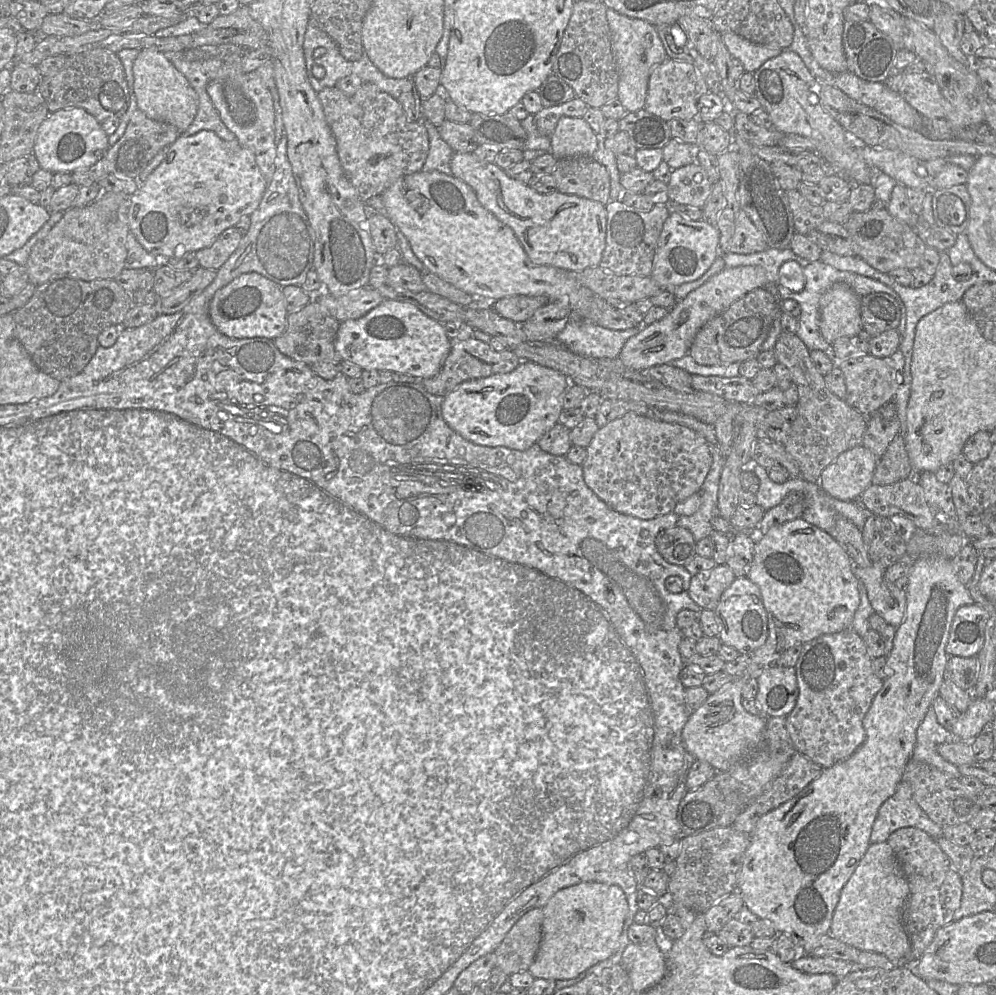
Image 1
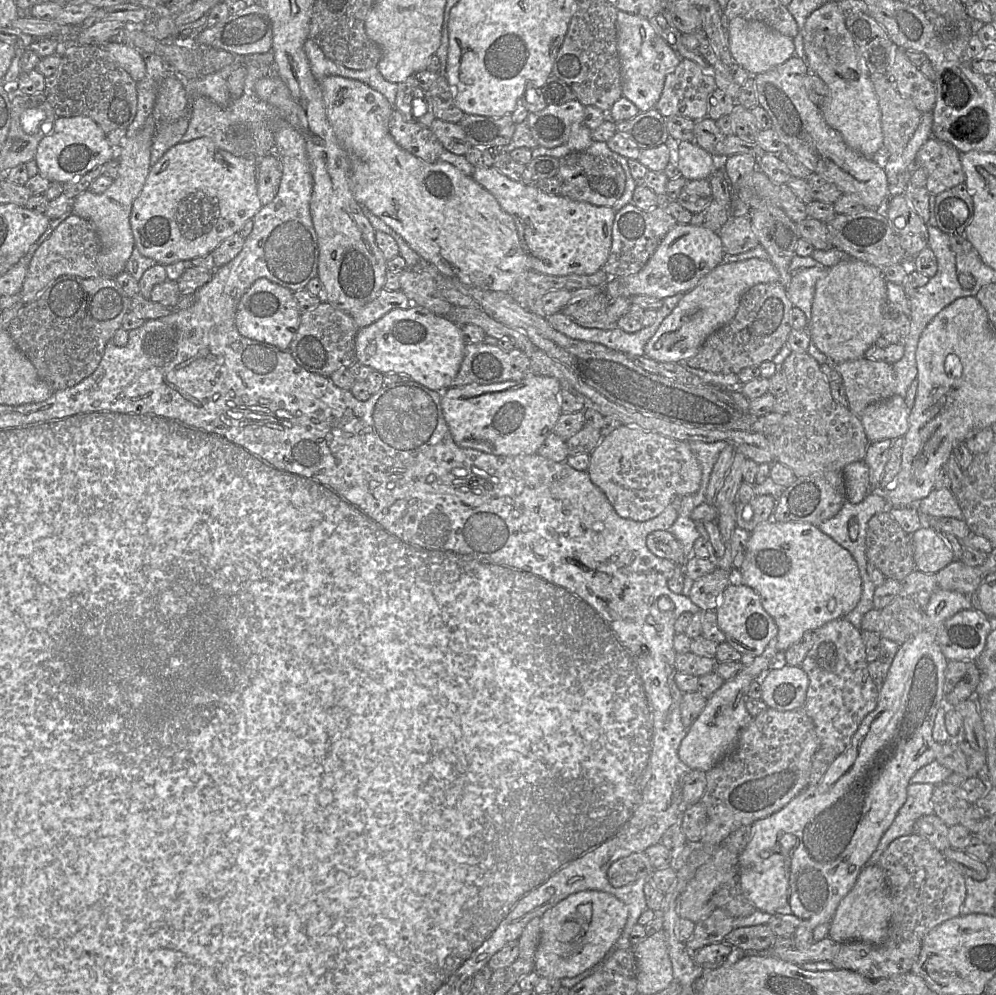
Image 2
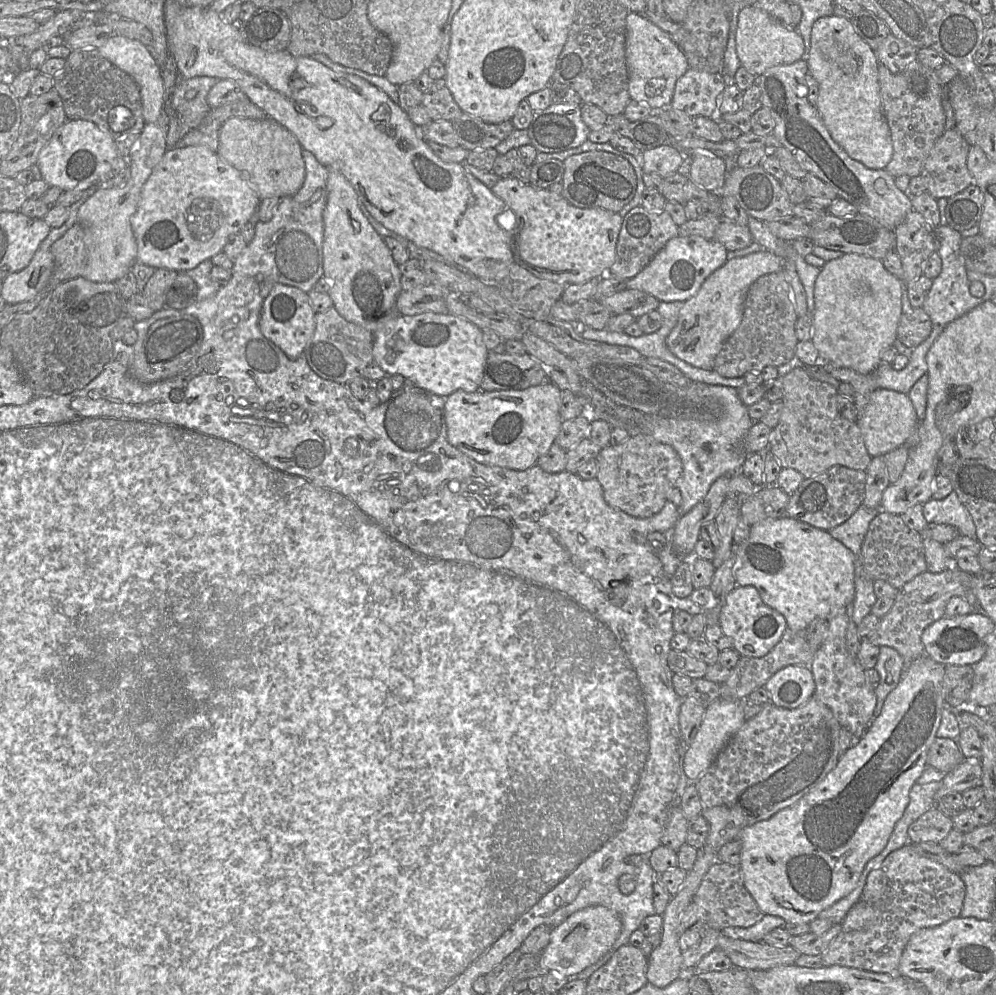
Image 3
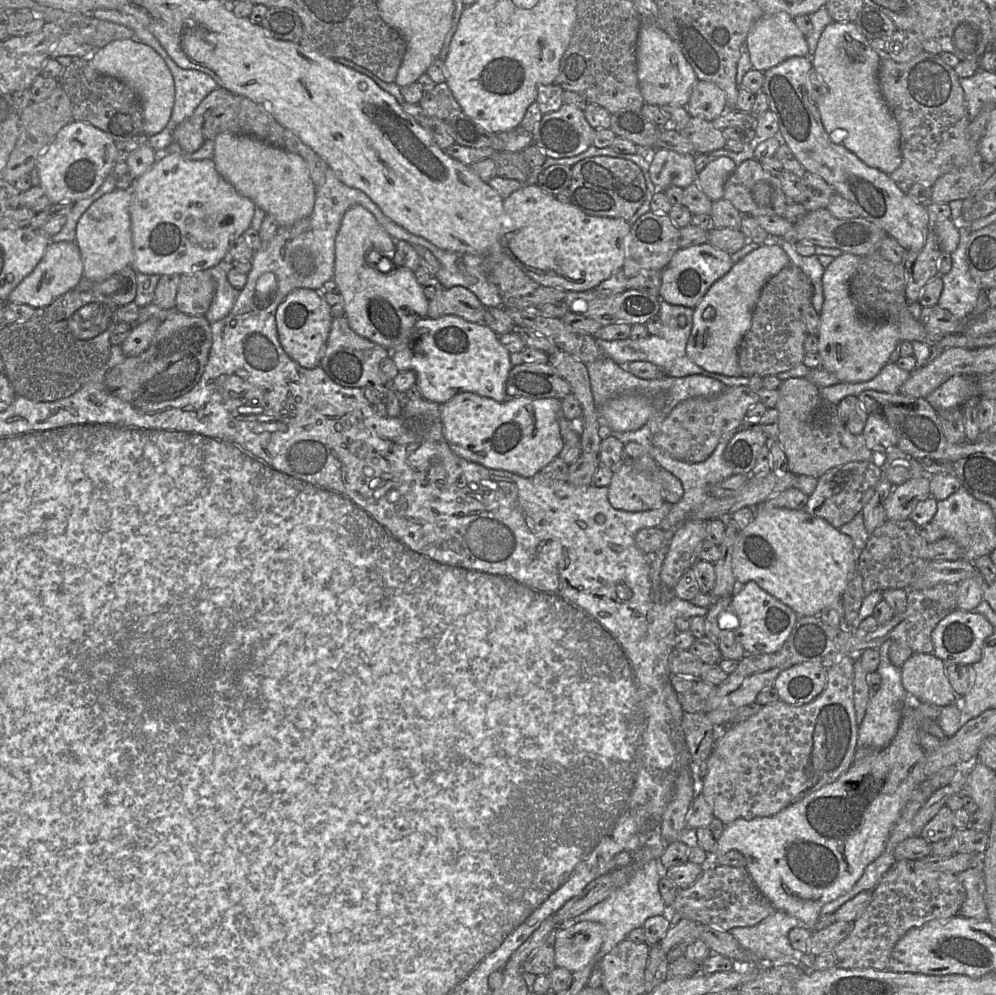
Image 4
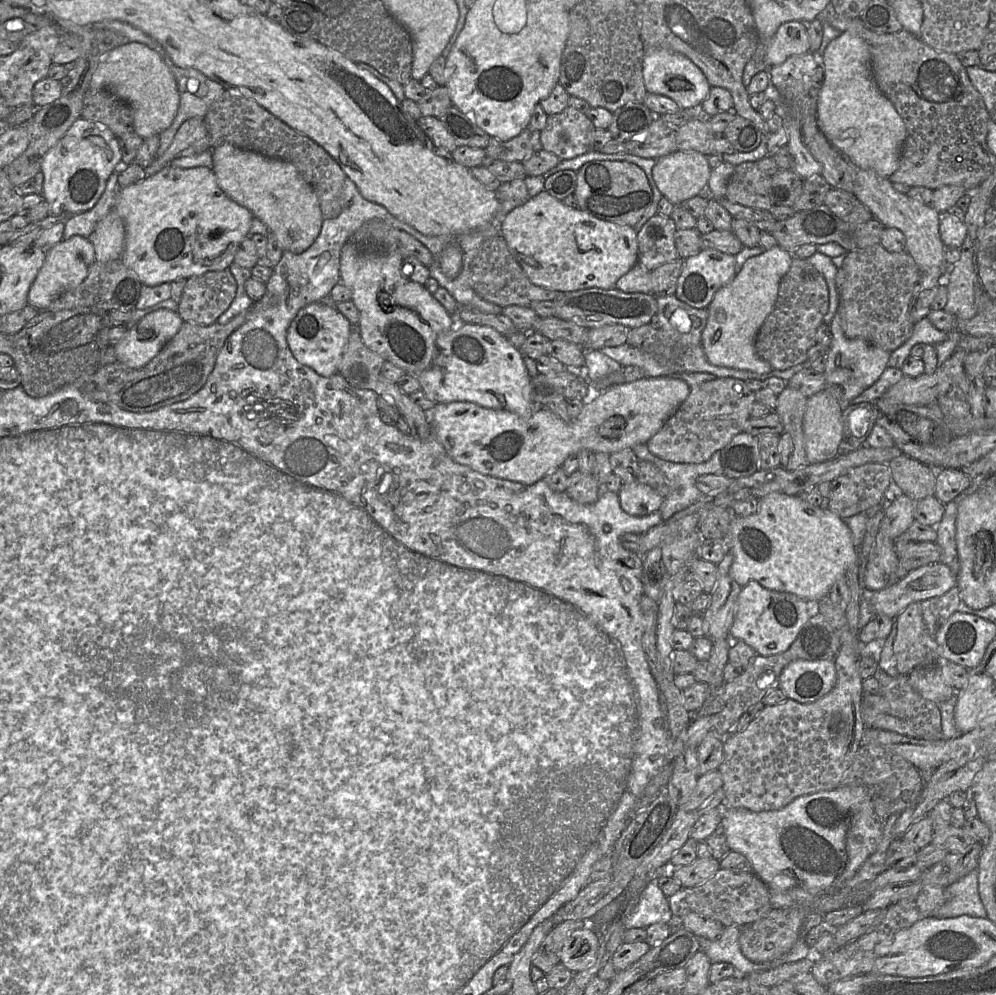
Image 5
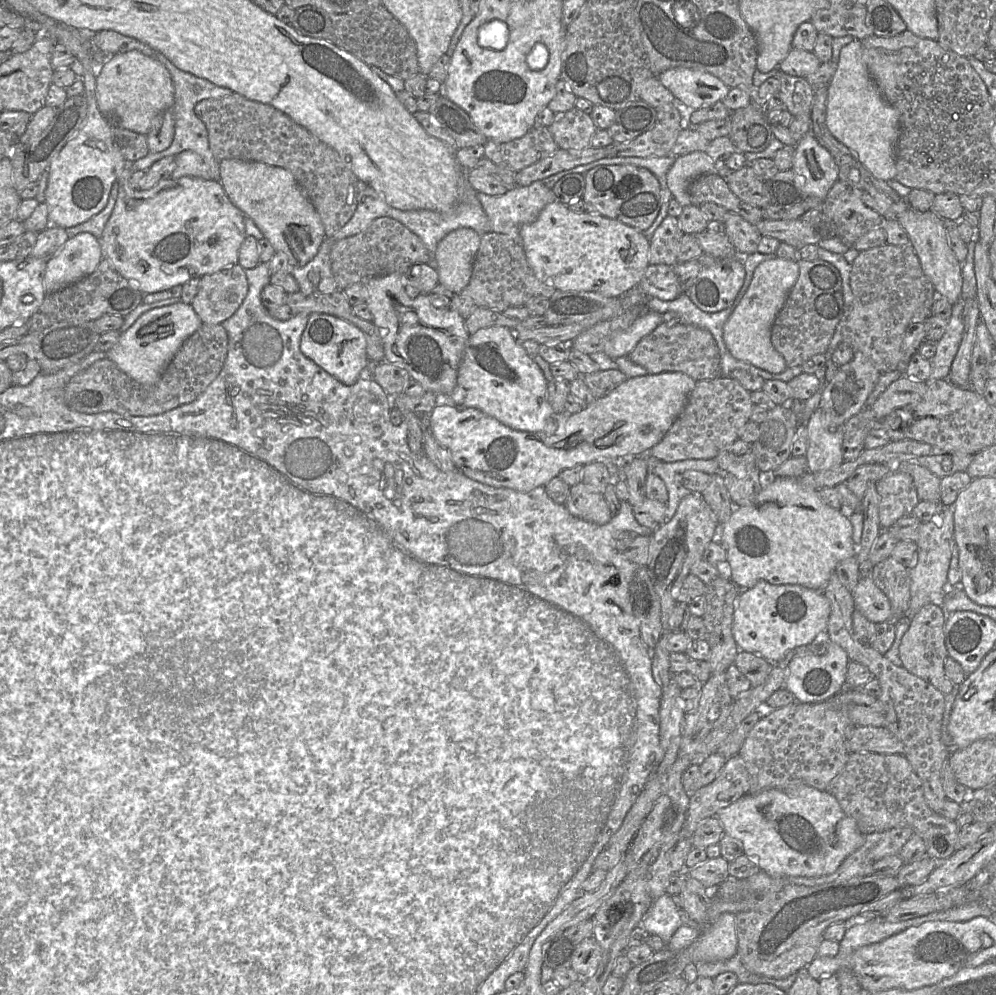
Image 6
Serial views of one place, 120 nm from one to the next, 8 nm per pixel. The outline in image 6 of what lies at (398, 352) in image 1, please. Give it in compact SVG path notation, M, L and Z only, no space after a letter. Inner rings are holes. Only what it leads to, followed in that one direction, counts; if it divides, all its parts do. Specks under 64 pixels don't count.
M489 327L470 335L458 368L457 384L449 396L439 395L437 405L445 404L456 408L475 408L497 419L517 431L529 433L543 432L552 435L557 429L557 421L563 417L556 414L547 400L547 381L542 370L518 344L518 338L506 327Z

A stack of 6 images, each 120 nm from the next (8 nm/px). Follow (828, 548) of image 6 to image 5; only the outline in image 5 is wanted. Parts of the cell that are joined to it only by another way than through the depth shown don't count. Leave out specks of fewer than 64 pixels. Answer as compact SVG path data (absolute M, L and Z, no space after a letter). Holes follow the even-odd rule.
M773 492L759 500L758 511L747 517L732 516L726 538L722 540L727 544L728 549L733 555L733 562L730 567L731 577L741 586L747 585L750 581L757 581L763 587L796 595L809 602L817 602L822 597L828 595L833 584L840 578L846 576L848 568L857 560L857 552L853 545L852 534L845 523L844 519L831 512L829 509L815 507L808 502L805 502L798 495L790 496L783 493Z

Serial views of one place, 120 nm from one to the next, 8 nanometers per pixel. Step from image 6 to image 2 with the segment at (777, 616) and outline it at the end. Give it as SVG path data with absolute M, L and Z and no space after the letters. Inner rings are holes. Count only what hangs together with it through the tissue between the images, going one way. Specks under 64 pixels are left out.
M732 572L732 582L723 591L717 607L717 624L725 635L725 642L742 654L745 660L761 655L778 628L773 618L762 607L760 597L751 587L738 582L738 572Z

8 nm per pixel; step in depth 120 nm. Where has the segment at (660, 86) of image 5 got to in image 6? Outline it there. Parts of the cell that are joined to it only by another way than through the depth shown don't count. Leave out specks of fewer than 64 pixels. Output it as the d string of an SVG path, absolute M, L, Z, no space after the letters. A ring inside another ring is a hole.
M671 68L657 78L686 106L686 113L722 101L730 91L730 87L714 75L691 68Z

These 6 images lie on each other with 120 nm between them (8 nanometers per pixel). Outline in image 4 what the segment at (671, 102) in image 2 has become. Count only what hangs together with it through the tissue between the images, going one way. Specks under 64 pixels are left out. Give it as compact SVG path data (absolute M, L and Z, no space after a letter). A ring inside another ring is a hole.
M698 80L686 109L691 117L713 121L727 109L726 93L713 82Z

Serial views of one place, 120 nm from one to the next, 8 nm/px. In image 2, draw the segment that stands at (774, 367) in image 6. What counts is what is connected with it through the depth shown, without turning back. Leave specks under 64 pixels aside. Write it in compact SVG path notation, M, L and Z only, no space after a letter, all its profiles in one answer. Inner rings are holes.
M750 258L721 263L704 276L659 326L645 346L645 356L657 362L683 364L694 357L707 337L728 324L736 315L742 296L754 285L780 281L780 275L770 260Z

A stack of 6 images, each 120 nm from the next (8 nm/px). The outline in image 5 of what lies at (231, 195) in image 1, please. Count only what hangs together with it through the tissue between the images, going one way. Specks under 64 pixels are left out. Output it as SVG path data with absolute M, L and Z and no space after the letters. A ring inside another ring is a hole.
M167 165L140 182L119 189L114 210L125 225L124 251L120 260L147 286L229 268L238 246L250 236L254 217L248 209L231 200L219 188L212 169L202 166L178 168Z

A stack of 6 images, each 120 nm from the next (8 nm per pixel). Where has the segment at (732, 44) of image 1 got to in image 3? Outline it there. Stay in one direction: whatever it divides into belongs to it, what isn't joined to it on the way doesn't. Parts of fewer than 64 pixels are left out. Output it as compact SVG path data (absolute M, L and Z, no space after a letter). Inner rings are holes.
M749 6L743 8L738 14L736 51L741 66L749 73L759 76L772 67L800 60L805 46L797 30L784 26L764 10Z

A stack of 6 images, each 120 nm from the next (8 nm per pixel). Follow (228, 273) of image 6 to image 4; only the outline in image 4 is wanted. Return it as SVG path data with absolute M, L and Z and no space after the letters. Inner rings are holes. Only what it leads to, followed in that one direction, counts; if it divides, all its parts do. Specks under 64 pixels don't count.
M209 271L180 275L175 309L181 313L204 316L209 310L215 293L215 282Z

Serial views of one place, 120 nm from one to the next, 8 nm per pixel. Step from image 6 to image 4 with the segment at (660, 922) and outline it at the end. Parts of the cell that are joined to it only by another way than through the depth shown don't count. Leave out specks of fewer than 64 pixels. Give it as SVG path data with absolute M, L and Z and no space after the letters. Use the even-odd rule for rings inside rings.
M650 860L638 868L622 886L613 891L605 900L569 920L570 923L593 921L604 926L604 941L595 958L597 963L617 944L625 940L629 932L635 928L643 927L648 918L664 914L667 906L659 891L659 881L663 876L664 868L660 861Z

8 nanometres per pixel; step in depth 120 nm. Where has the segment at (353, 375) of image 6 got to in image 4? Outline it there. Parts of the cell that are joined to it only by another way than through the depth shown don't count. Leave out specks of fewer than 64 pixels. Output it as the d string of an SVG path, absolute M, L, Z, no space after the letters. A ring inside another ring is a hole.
M302 288L290 292L278 306L275 314L279 342L286 354L304 368L318 367L333 318L320 292Z

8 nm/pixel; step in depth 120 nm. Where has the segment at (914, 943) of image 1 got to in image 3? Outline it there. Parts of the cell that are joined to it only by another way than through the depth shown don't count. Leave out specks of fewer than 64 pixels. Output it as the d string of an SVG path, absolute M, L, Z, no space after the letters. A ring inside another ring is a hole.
M912 843L891 852L880 867L872 870L867 878L861 899L869 903L876 912L876 919L869 927L859 930L842 931L823 952L824 967L845 966L876 973L885 973L893 978L901 975L899 963L910 937L923 928L938 926L960 916L965 898L965 883L959 874L946 866L921 856Z

